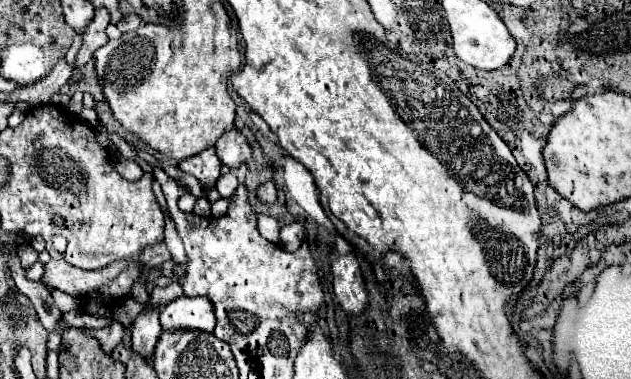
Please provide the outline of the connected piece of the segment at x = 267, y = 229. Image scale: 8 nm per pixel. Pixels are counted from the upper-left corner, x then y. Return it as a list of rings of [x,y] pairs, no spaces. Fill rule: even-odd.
[[[256,213],[256,219],[258,219],[258,231],[262,233],[262,237],[270,239],[274,244],[279,244],[281,230],[279,222],[269,215],[262,215],[262,213]]]

